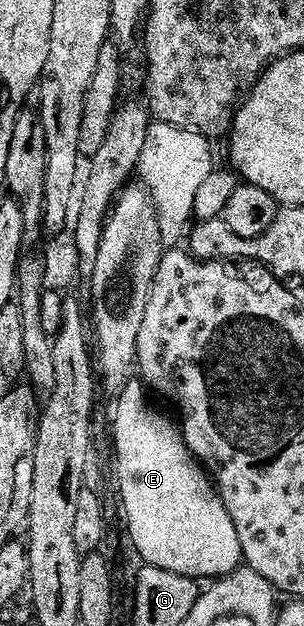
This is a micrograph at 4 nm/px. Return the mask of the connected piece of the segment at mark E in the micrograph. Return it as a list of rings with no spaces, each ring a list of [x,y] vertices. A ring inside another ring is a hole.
[[[129,379],[128,383],[120,389],[116,400],[116,480],[120,483],[120,496],[124,499],[124,520],[128,523],[130,538],[145,565],[152,568],[170,570],[171,573],[182,574],[195,580],[210,578],[209,580],[220,579],[221,576],[229,576],[237,571],[243,563],[241,554],[241,543],[238,539],[237,527],[230,518],[226,506],[222,502],[219,492],[216,491],[215,483],[208,475],[203,464],[197,460],[196,455],[186,446],[181,425],[175,419],[171,420],[164,412],[159,412],[154,405],[148,401],[150,392],[139,379]]]

